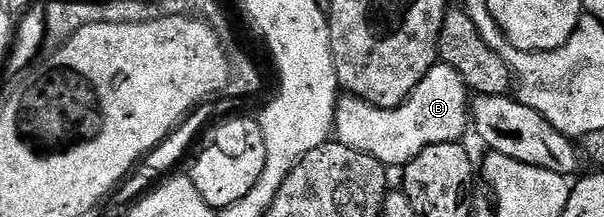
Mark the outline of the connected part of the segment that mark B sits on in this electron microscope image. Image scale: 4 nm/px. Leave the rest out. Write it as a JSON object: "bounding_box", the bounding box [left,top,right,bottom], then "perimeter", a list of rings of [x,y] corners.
{"bounding_box":[333,62,472,166],"perimeter":[[[439,62],[432,65],[398,108],[377,108],[359,96],[343,95],[334,111],[333,135],[337,143],[360,150],[382,164],[405,166],[428,146],[461,141],[472,124],[471,103],[471,93],[460,74]]]}

